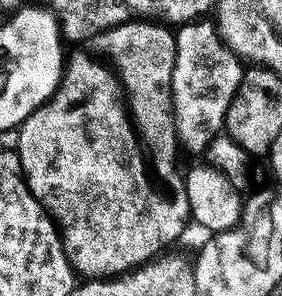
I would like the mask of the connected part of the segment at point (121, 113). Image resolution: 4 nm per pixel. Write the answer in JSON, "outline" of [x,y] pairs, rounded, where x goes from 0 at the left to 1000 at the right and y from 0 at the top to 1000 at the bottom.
{"outline":[[[273,172],[241,182],[223,240],[245,260],[220,247],[202,311],[60,436],[74,578],[110,659],[199,747],[262,926],[301,943],[408,936],[543,878],[638,804],[674,743],[670,679],[649,659],[610,679],[596,649],[567,652],[543,628],[521,517],[450,365],[450,331],[418,328],[401,260],[358,220],[330,220],[316,193],[284,196]]]}

